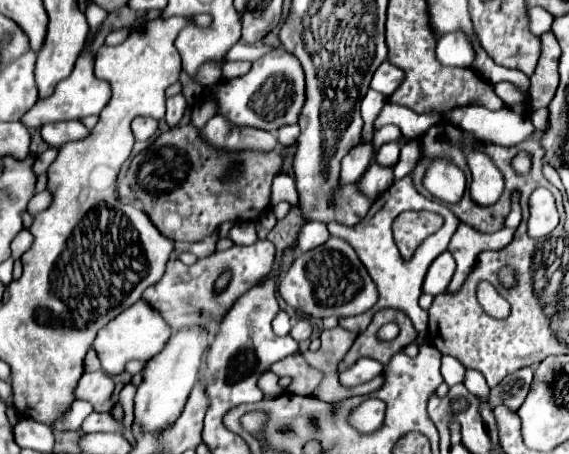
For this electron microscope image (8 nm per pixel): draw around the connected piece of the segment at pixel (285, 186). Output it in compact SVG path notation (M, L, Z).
M279 173L272 182L271 205L277 205L279 201L287 201L291 205L297 205L295 180L285 173Z

